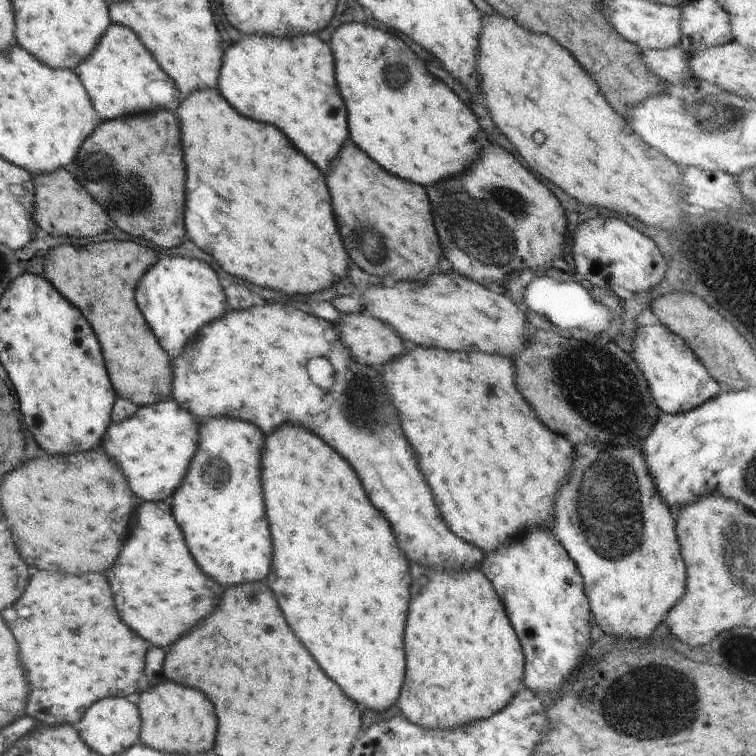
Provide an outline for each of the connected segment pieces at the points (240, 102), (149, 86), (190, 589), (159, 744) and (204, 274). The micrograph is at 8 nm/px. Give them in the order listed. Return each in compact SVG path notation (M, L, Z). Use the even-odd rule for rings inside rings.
M244 35L236 38L236 42L230 40L224 50L217 88L228 104L246 118L280 128L310 162L314 162L322 172L328 172L349 139L347 108L337 88L334 55L328 44L318 36L260 38L260 35Z
M112 23L105 30L91 55L72 71L78 75L101 121L164 108L174 112L182 100L176 83L162 70L138 35L131 28L118 23Z
M170 500L144 501L139 506L135 514L136 530L128 532L120 558L106 576L120 618L136 634L152 642L152 646L167 650L180 636L190 632L192 626L208 618L225 587L210 580L190 556L183 532L170 512Z
M162 680L154 687L144 686L136 704L141 718L140 743L160 752L197 755L210 752L216 738L214 704L198 690Z
M159 255L157 263L150 267L137 282L135 301L144 318L148 320L152 332L156 334L160 346L162 346L172 358L176 358L176 356L184 350L184 346L188 344L188 340L190 340L192 336L196 336L196 332L198 332L200 328L220 319L226 314L226 310L229 309L228 306L226 306L225 288L220 279L218 279L216 272L210 268L210 265L200 259L189 260L183 256L172 256L172 258L170 258L167 255Z

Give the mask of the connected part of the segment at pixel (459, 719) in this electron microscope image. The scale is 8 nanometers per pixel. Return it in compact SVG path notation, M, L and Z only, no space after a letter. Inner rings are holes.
M412 564L412 586L410 586L410 610L408 610L408 622L406 622L406 636L404 636L404 646L406 646L406 672L404 686L400 700L396 702L404 715L414 725L428 728L456 728L462 725L469 725L476 721L486 720L493 714L499 713L515 696L523 689L523 676L525 667L525 656L522 645L508 620L504 605L499 599L498 593L494 590L492 583L484 576L484 573L475 567L469 571L457 573L440 572Z

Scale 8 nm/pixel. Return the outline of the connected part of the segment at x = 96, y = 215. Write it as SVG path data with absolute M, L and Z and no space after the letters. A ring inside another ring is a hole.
M67 169L53 173L30 173L35 188L35 211L33 218L37 226L52 236L74 236L86 238L96 236L111 229L109 216L103 206L100 206L74 178Z

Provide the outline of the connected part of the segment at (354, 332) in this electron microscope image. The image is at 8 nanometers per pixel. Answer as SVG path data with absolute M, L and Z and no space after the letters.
M366 313L343 314L334 326L356 362L382 366L407 351L401 336L391 326Z

